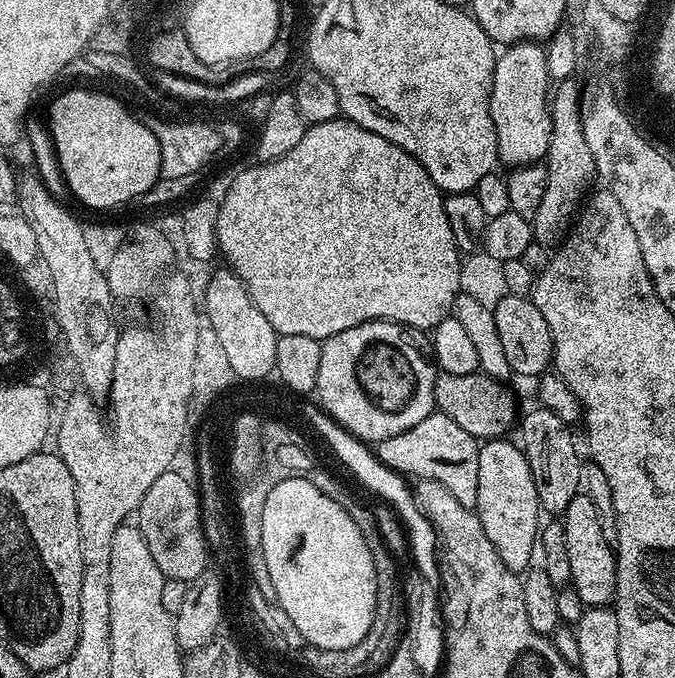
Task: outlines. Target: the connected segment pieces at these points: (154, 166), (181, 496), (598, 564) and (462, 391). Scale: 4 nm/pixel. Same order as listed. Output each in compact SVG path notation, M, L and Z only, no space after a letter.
M104 92L62 93L52 104L50 131L67 191L72 191L88 208L116 208L131 200L139 201L161 179L160 147L155 131Z
M169 470L146 490L138 509L138 527L146 546L150 546L150 555L154 562L158 562L158 570L162 570L165 580L196 580L204 572L209 571L208 556L210 558L210 547L205 536L206 521L201 516L201 493L197 485L192 485L182 473L177 470Z
M578 494L566 506L562 514L566 534L566 554L570 557L570 574L573 588L583 605L602 608L613 603L616 594L616 553L613 545L602 538L602 525L598 522L598 510L587 494Z
M440 372L434 382L435 411L446 414L446 418L454 418L466 434L475 436L477 441L487 442L509 435L508 427L518 420L516 400L510 389L494 377L480 372L474 374L446 374Z

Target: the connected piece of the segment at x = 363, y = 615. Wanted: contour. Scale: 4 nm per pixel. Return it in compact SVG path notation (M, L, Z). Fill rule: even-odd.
M292 477L278 482L266 498L262 512L263 571L266 580L276 591L275 603L290 618L290 622L302 634L305 645L347 653L370 630L376 617L376 576L374 558L367 549L362 531L358 530L350 514L333 498L302 477Z

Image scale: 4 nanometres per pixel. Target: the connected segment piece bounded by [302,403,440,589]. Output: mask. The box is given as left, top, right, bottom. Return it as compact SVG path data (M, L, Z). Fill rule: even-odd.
M315 403L306 404L302 408L305 418L311 426L324 438L329 448L336 454L337 458L352 472L353 476L372 493L380 496L383 503L389 504L398 515L403 524L407 535L407 545L410 556L414 558L420 577L426 584L437 589L440 583L440 569L438 561L438 541L436 532L430 525L429 520L420 510L417 503L414 502L411 487L405 480L405 477L387 467L379 458L376 457L375 451L367 444L360 440L359 437L353 436L348 429L341 427L333 418L328 415L319 405Z

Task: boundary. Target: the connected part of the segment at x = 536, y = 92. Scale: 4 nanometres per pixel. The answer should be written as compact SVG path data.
M539 43L509 44L497 55L494 82L490 90L490 118L494 122L496 154L509 169L543 161L551 136L550 79L547 51Z

